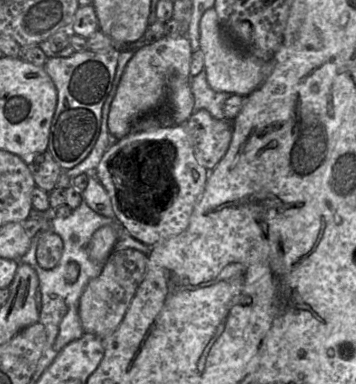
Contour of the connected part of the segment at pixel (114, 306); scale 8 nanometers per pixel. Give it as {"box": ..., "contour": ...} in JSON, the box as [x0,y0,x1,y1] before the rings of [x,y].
{"box":[78,249,148,338],"contour":[[[136,249],[113,250],[100,275],[87,284],[80,297],[78,314],[84,333],[105,338],[117,329],[143,280],[147,263],[148,255]]]}

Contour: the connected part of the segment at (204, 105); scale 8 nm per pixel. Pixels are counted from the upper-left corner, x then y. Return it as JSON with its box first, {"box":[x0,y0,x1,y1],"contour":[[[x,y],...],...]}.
{"box":[190,69,236,120],"contour":[[[203,69],[198,75],[193,76],[190,81],[190,88],[194,98],[193,111],[206,110],[218,120],[225,118],[223,106],[225,101],[236,94],[214,91],[208,84],[206,72]]]}

